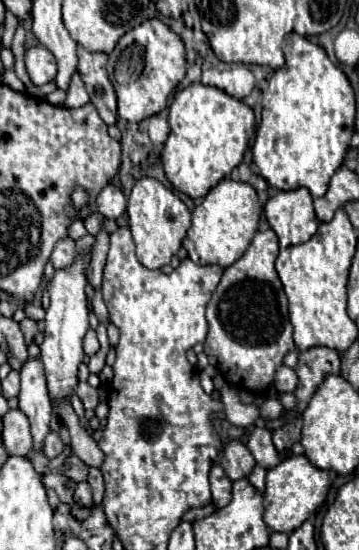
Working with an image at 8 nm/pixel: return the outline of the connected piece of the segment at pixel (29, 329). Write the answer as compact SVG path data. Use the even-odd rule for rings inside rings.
M25 317L25 319L19 323L19 327L21 327L21 333L23 333L23 337L25 337L25 343L31 345L33 339L35 339L35 335L37 335L37 331L39 331L39 329L37 329L37 321Z

